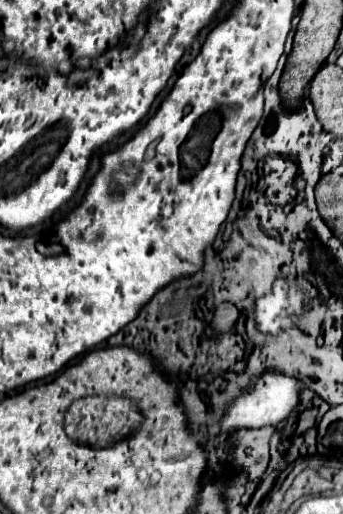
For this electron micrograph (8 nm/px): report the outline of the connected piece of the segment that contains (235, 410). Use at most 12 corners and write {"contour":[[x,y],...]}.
{"contour":[[264,373],[238,397],[224,429],[276,427],[298,405],[302,385]]}

